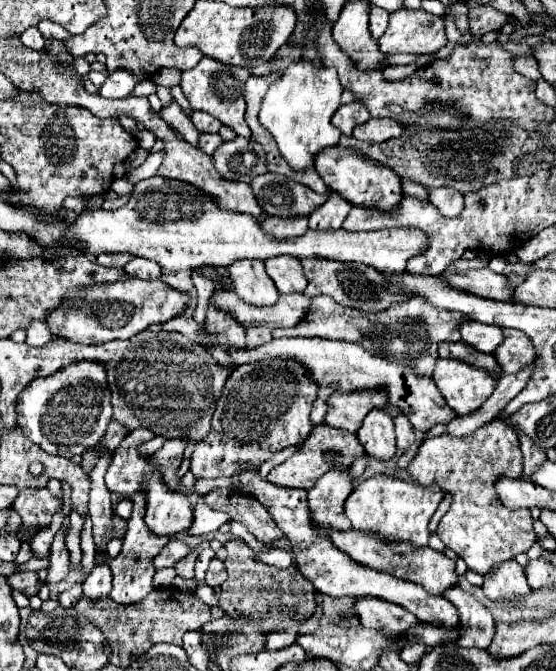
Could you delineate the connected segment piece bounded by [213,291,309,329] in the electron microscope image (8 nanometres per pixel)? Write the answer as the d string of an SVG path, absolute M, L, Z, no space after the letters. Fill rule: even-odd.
M233 291L215 293L213 299L219 309L229 311L245 327L251 327L251 325L265 325L269 329L295 327L299 321L303 321L303 317L307 315L307 309L309 309L309 299L303 293L281 295L279 303L275 307L247 305Z

